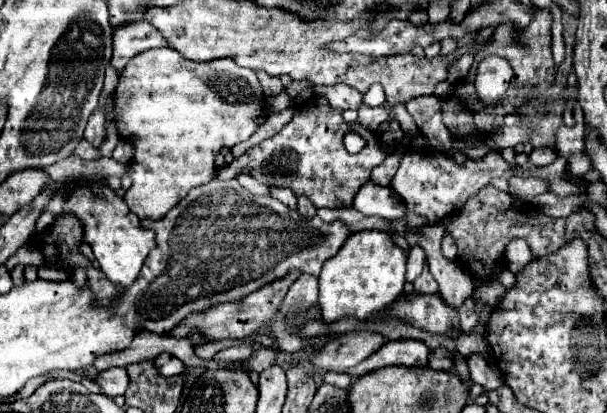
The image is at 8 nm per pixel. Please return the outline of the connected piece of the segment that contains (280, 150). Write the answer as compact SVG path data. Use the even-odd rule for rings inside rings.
M316 98L314 102L304 102L296 106L292 120L276 136L260 142L244 156L232 160L230 166L218 166L216 178L232 180L238 174L250 174L266 186L290 188L296 196L310 198L316 208L350 208L354 194L366 180L370 180L372 168L382 164L384 158L386 154L382 152L378 138L370 130L358 124L346 124L340 118L340 112L334 110L326 102L326 98ZM342 130L358 130L358 134L366 140L366 146L358 154L348 154L348 150L344 148Z

